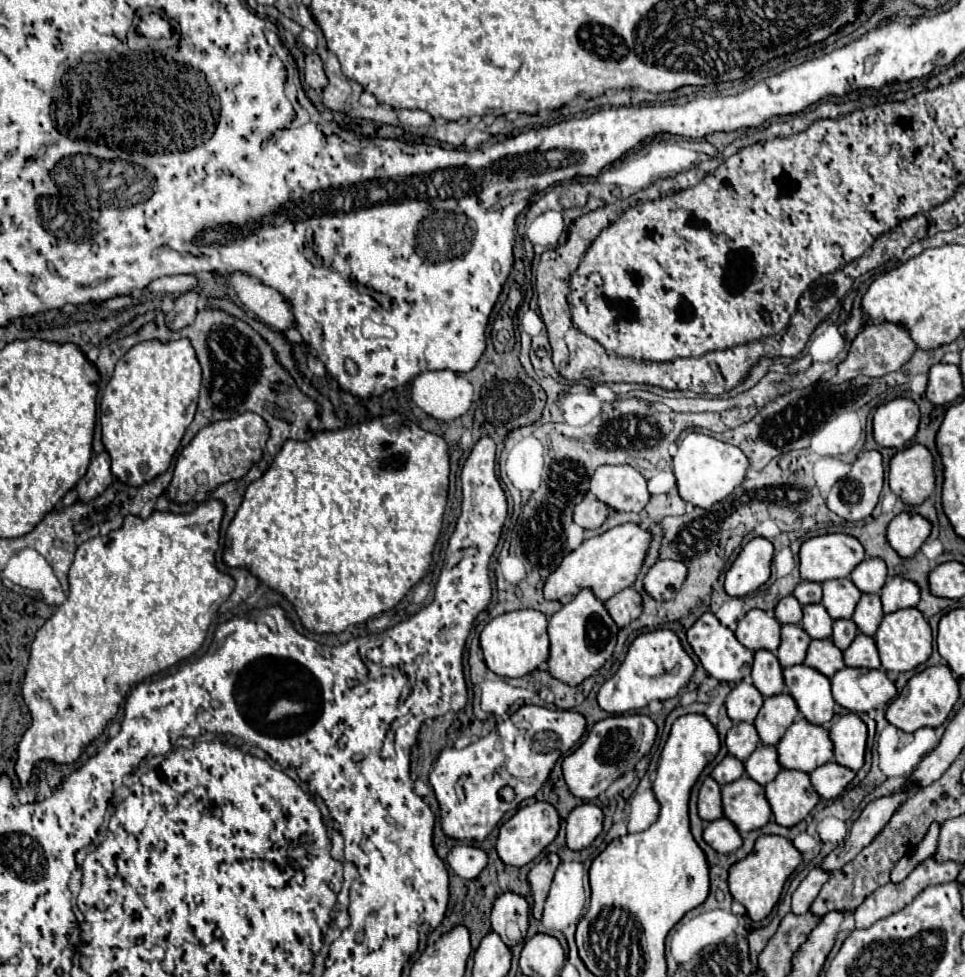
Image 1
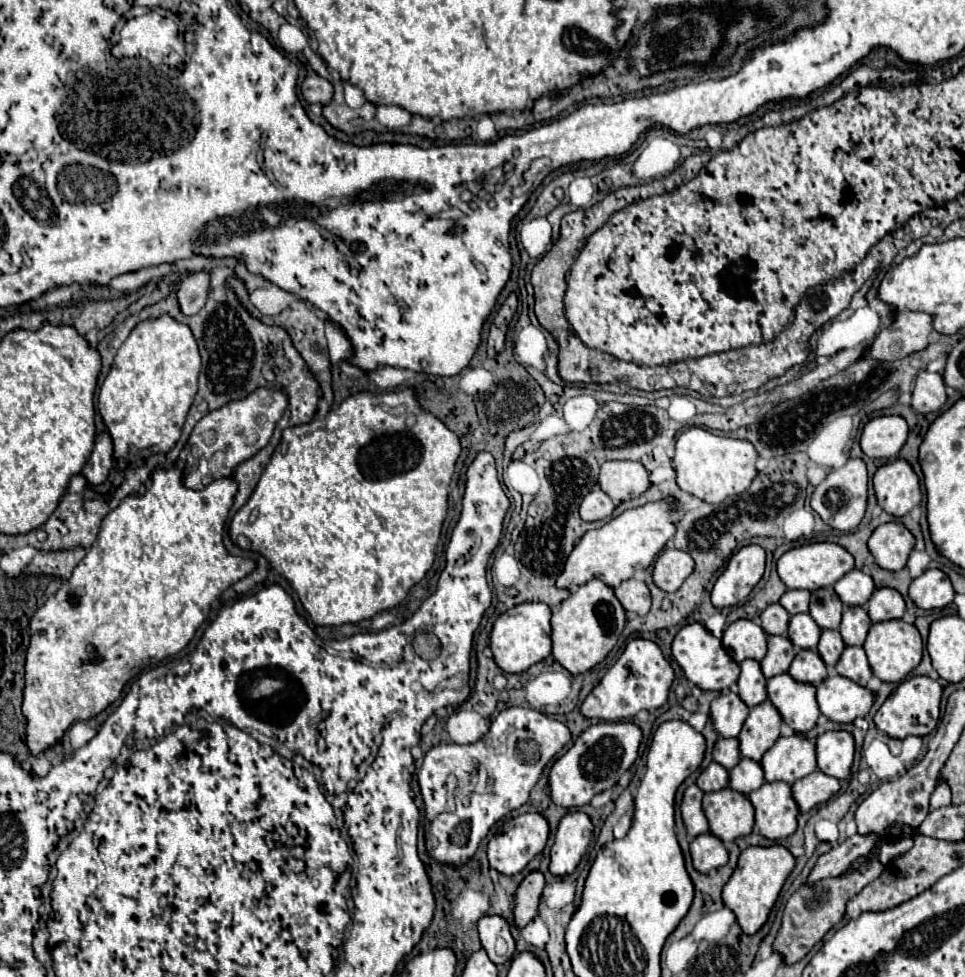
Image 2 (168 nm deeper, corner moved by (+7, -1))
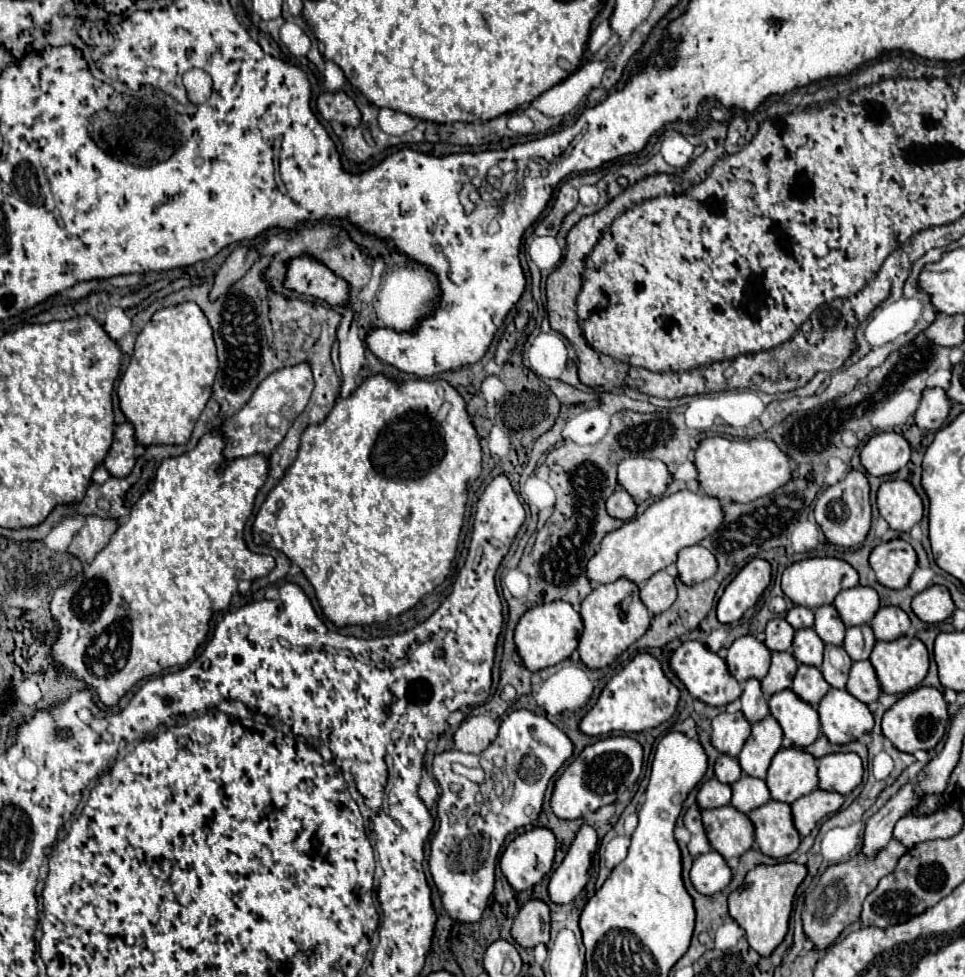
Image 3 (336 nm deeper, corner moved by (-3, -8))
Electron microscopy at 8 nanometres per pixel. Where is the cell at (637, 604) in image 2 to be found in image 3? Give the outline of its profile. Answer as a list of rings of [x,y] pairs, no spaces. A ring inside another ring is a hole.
[[[664,570],[656,572],[650,580],[646,580],[640,586],[640,600],[644,606],[656,616],[662,614],[670,604],[676,600],[676,588],[674,588],[674,578],[668,576]]]

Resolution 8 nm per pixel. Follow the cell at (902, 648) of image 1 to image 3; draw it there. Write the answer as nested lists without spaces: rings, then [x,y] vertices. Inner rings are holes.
[[[900,636],[900,638],[890,640],[890,642],[876,642],[872,656],[870,656],[870,662],[872,662],[876,676],[880,680],[880,686],[886,694],[906,694],[922,684],[922,680],[928,672],[930,656],[928,656],[928,650],[920,638]]]

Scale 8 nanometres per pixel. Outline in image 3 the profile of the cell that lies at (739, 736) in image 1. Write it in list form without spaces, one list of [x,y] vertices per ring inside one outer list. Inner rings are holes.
[[[720,754],[718,760],[716,760],[716,766],[714,766],[714,772],[716,772],[716,778],[724,784],[734,784],[740,776],[742,776],[742,770],[740,770],[740,764],[736,758],[728,756],[728,754]]]

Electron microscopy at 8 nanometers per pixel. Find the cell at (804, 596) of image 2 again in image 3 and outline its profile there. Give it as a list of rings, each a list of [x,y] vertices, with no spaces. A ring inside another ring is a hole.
[[[792,606],[786,614],[786,620],[796,628],[810,628],[814,626],[814,610],[808,606]]]

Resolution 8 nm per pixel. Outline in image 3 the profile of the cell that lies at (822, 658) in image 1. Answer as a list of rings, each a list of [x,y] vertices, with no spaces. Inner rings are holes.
[[[800,664],[794,676],[794,684],[792,690],[808,704],[818,706],[818,702],[826,696],[826,692],[830,690],[828,682],[824,682],[822,672],[816,666],[804,666]]]

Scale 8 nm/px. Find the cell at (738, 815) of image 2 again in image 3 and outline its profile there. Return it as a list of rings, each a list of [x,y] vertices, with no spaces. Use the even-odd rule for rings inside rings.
[[[732,804],[704,810],[702,822],[712,848],[726,860],[742,856],[754,846],[752,820],[748,818],[748,814],[736,810]]]

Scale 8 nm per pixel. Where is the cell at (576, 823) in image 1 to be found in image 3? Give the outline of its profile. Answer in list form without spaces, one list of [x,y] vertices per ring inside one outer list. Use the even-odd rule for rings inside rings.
[[[582,824],[576,832],[576,838],[566,852],[560,868],[554,870],[548,892],[552,902],[566,904],[570,902],[590,880],[590,864],[592,856],[598,850],[598,834],[592,826]]]

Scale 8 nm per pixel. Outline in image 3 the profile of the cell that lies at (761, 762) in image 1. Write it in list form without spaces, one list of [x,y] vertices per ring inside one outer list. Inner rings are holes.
[[[744,774],[738,782],[732,784],[732,802],[730,804],[744,814],[766,804],[768,800],[770,800],[770,790],[768,790],[766,782],[760,778],[748,778],[748,774]]]

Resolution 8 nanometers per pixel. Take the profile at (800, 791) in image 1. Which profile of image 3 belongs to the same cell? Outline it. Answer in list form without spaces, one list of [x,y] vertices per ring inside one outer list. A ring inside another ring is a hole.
[[[770,800],[748,816],[754,824],[756,846],[766,856],[782,858],[798,848],[800,832],[794,826],[790,804]]]

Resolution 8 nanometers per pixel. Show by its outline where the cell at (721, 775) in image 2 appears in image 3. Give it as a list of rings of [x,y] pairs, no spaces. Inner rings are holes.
[[[712,778],[708,782],[702,784],[702,788],[698,790],[698,806],[700,810],[706,810],[706,808],[718,808],[718,806],[726,806],[730,804],[730,798],[732,798],[732,788],[724,782],[720,782],[718,778]]]

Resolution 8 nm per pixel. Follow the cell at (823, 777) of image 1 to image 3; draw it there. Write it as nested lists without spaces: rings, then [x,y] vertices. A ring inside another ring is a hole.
[[[816,788],[814,792],[800,796],[796,802],[792,802],[792,816],[794,826],[798,828],[800,836],[808,836],[822,818],[828,814],[834,814],[844,804],[844,796],[828,790]]]

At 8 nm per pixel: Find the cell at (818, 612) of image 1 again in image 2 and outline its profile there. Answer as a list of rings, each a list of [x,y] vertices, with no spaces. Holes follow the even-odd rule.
[[[798,613],[790,619],[788,639],[798,649],[816,649],[820,639],[820,627],[814,623],[814,619],[810,619],[808,613]]]

